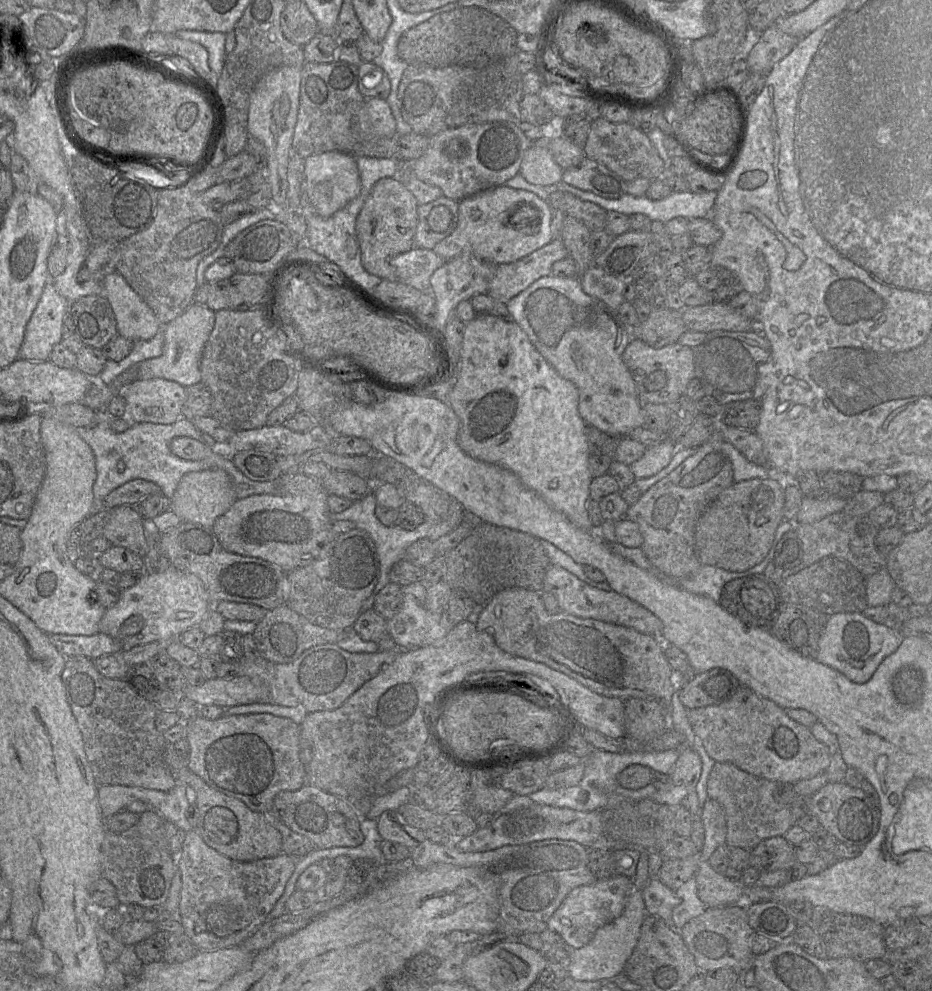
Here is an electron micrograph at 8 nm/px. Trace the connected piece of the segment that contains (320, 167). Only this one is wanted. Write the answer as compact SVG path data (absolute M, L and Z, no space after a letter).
M331 151L304 159L303 192L317 214L330 217L360 192L361 181L355 157L346 152Z

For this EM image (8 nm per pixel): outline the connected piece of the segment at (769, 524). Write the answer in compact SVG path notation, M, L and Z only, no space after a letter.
M755 478L733 483L720 493L705 510L695 529L695 553L702 565L710 565L733 572L746 571L761 563L774 542L778 526L784 520L785 482L778 478Z

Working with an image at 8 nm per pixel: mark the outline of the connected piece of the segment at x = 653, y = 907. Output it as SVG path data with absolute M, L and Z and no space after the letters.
M652 877L641 892L647 914L657 916L671 926L672 911L680 904L675 892L657 877Z

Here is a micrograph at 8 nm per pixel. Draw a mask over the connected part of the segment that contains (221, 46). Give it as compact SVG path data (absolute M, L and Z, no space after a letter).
M181 30L178 31L176 35L185 40L196 42L204 46L208 51L208 63L210 68L217 75L221 74L226 60L225 33Z

